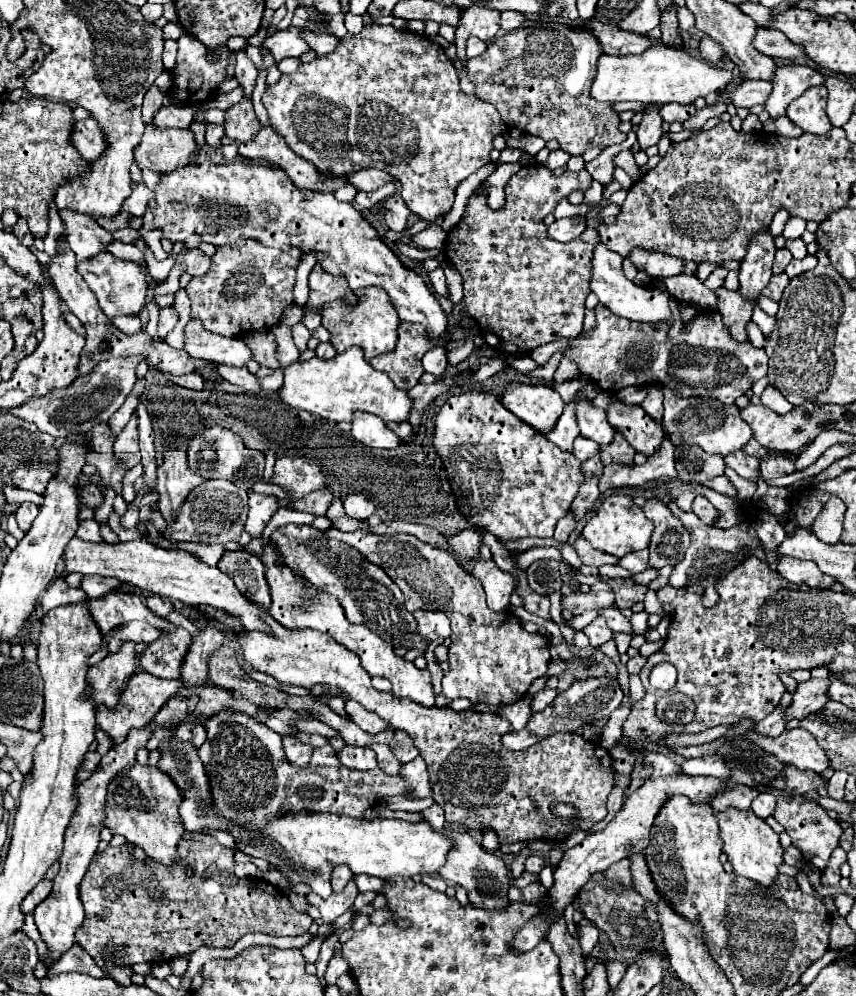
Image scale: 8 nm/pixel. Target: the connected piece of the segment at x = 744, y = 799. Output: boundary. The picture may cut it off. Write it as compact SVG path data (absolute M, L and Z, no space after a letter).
M734 783L734 791L730 791L730 795L722 795L722 799L718 799L718 803L714 803L712 809L714 811L724 809L724 807L748 809L756 797L758 797L758 791L754 791L752 787L742 787L738 783Z

